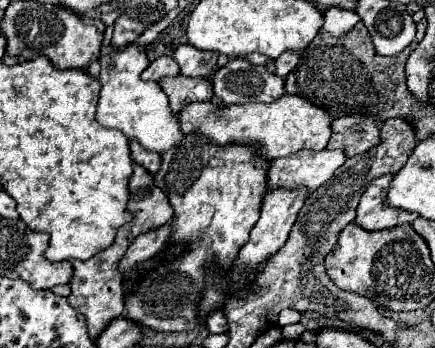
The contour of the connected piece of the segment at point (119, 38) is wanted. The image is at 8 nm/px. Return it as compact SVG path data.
M120 16L114 22L114 36L112 36L112 46L120 48L126 44L132 44L144 30L144 24L140 24L138 20L132 20L128 16Z

